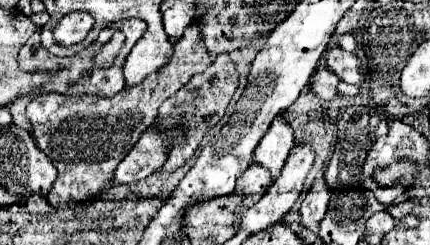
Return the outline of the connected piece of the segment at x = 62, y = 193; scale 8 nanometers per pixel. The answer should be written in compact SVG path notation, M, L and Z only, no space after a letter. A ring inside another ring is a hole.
M192 24L186 28L186 34L174 44L174 54L170 62L160 68L160 72L154 72L152 76L146 76L144 82L124 88L112 98L102 96L64 96L64 94L38 94L32 98L32 102L26 108L26 116L32 124L32 136L42 152L46 152L52 160L52 164L58 170L56 184L52 184L46 200L50 206L66 206L70 202L86 202L92 200L96 194L108 190L108 186L114 180L114 170L122 162L122 158L132 150L132 146L138 142L140 134L156 120L158 108L164 100L174 96L194 74L204 72L210 66L210 54L204 48L202 34L198 32L198 26Z

